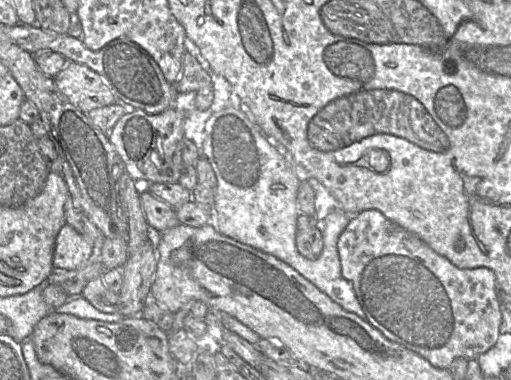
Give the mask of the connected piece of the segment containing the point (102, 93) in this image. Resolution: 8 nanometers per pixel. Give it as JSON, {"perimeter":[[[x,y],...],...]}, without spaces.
{"perimeter":[[[68,62],[54,82],[69,102],[84,113],[117,101],[101,77],[84,64]]]}

